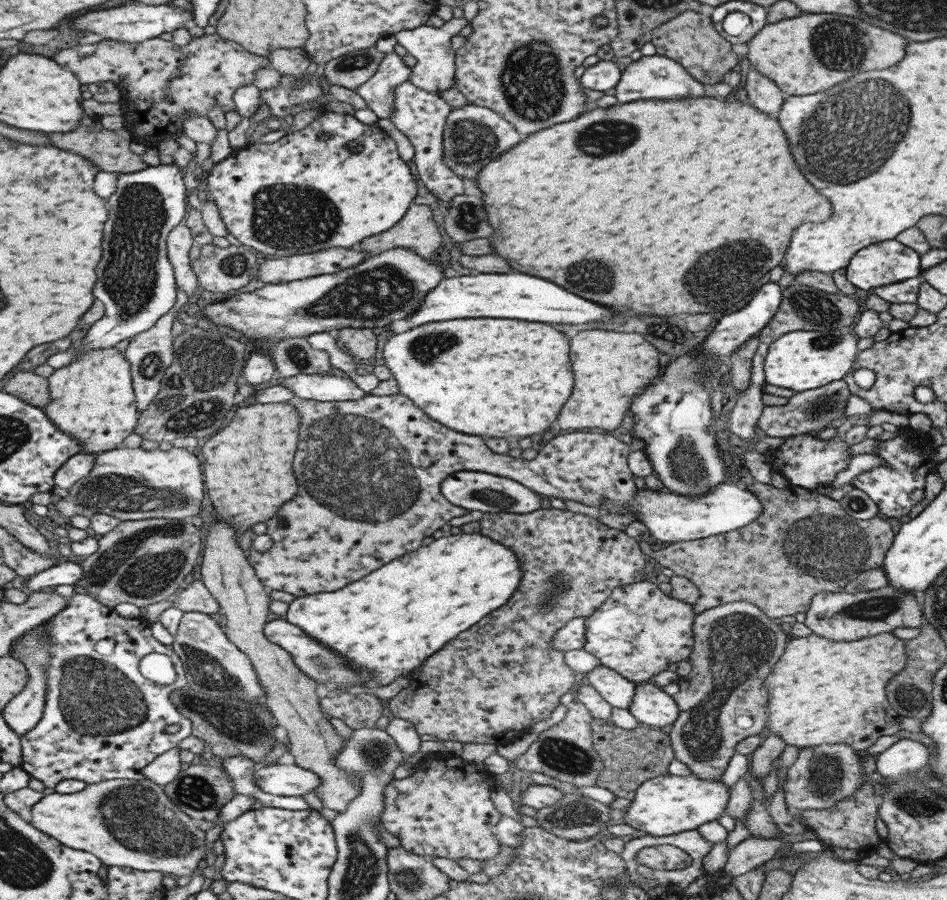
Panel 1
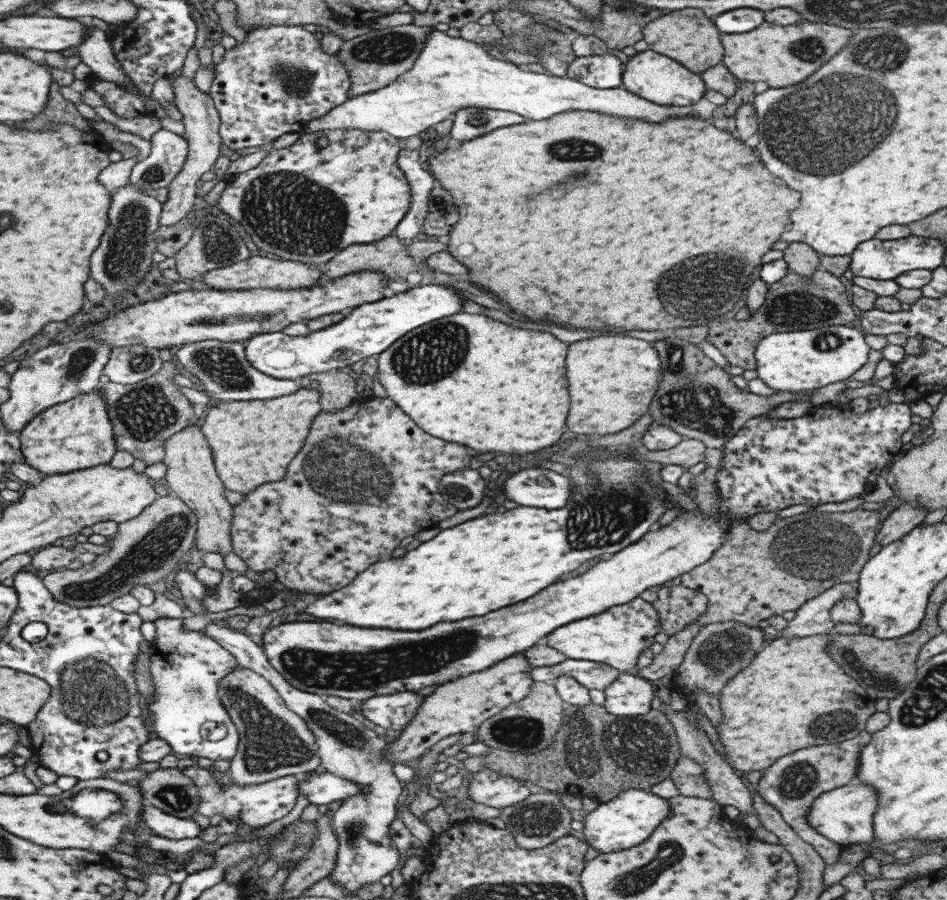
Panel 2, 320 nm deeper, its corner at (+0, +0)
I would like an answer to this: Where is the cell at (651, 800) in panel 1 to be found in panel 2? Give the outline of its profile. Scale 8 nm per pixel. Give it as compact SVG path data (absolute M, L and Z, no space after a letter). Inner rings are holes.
M629 788L611 800L598 802L582 820L584 841L599 853L631 848L643 842L670 811L667 798L659 798L647 790Z

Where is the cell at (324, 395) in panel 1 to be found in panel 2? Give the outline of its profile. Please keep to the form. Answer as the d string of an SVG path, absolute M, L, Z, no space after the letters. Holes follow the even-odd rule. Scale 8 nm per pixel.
M200 340L187 343L175 352L173 358L182 369L201 382L202 392L223 401L267 400L298 389L296 380L279 380L255 370L244 357L244 345L239 341Z

